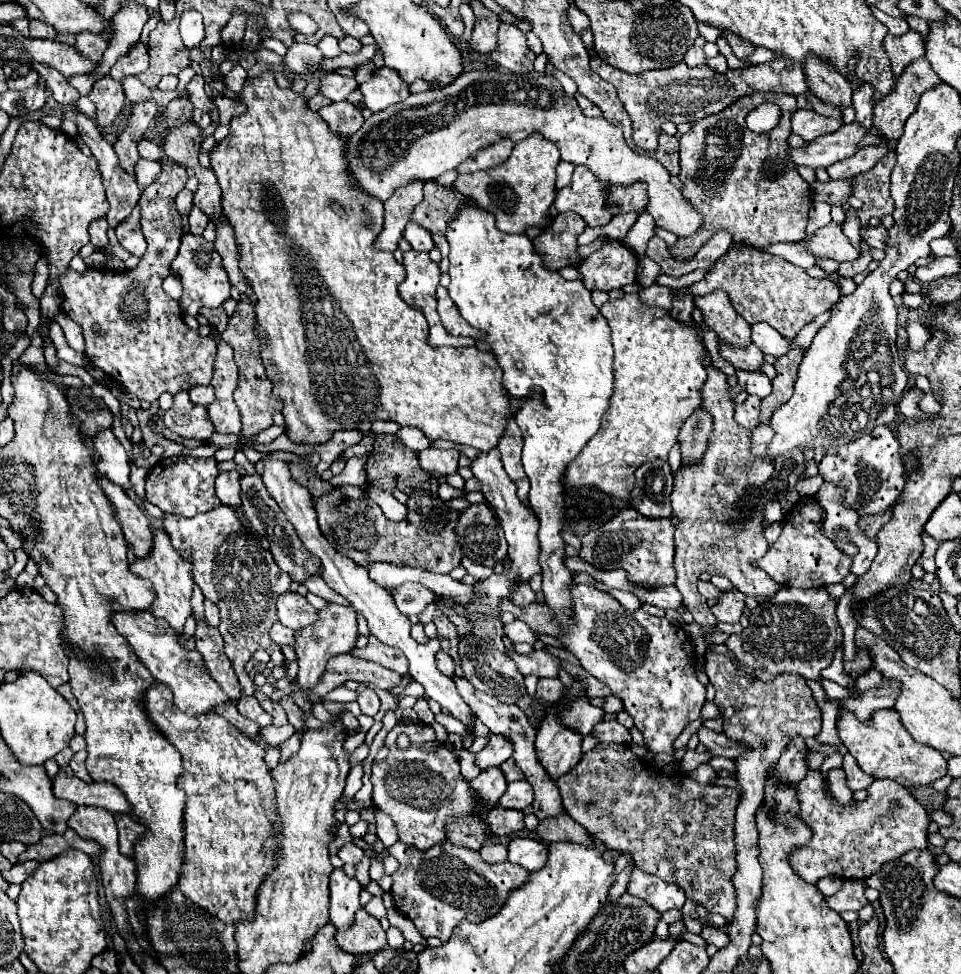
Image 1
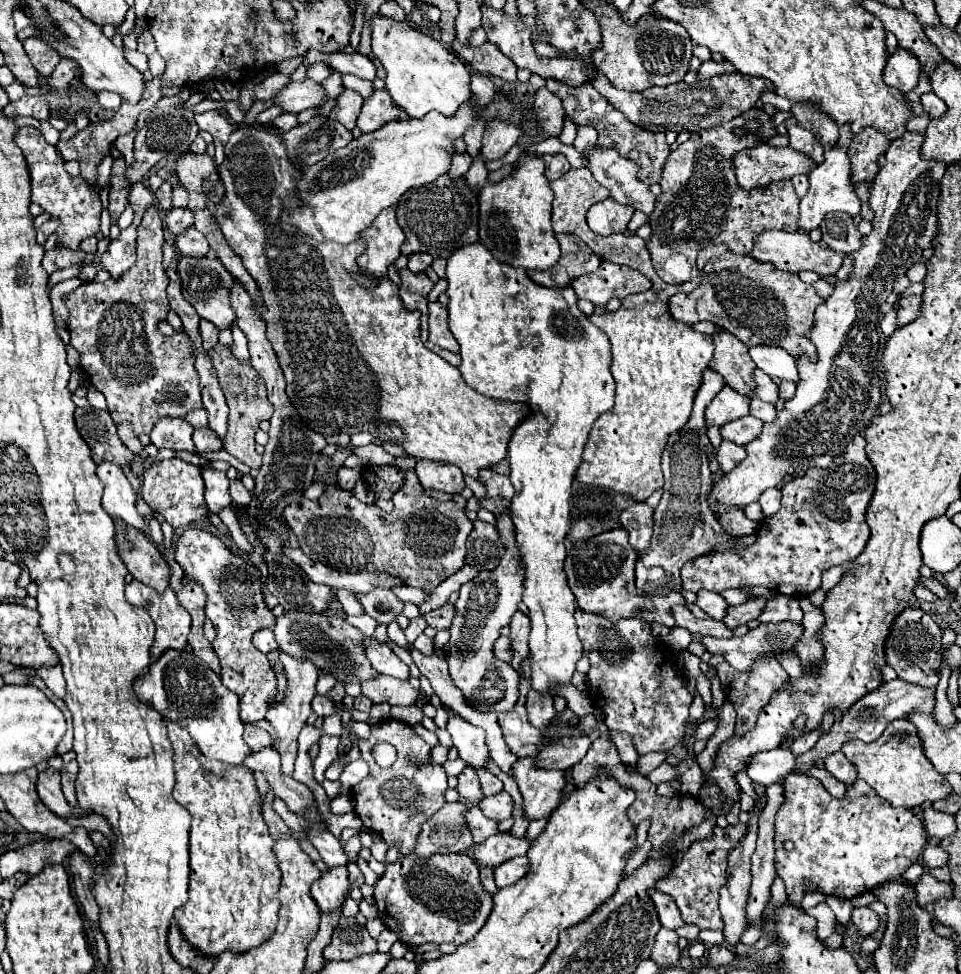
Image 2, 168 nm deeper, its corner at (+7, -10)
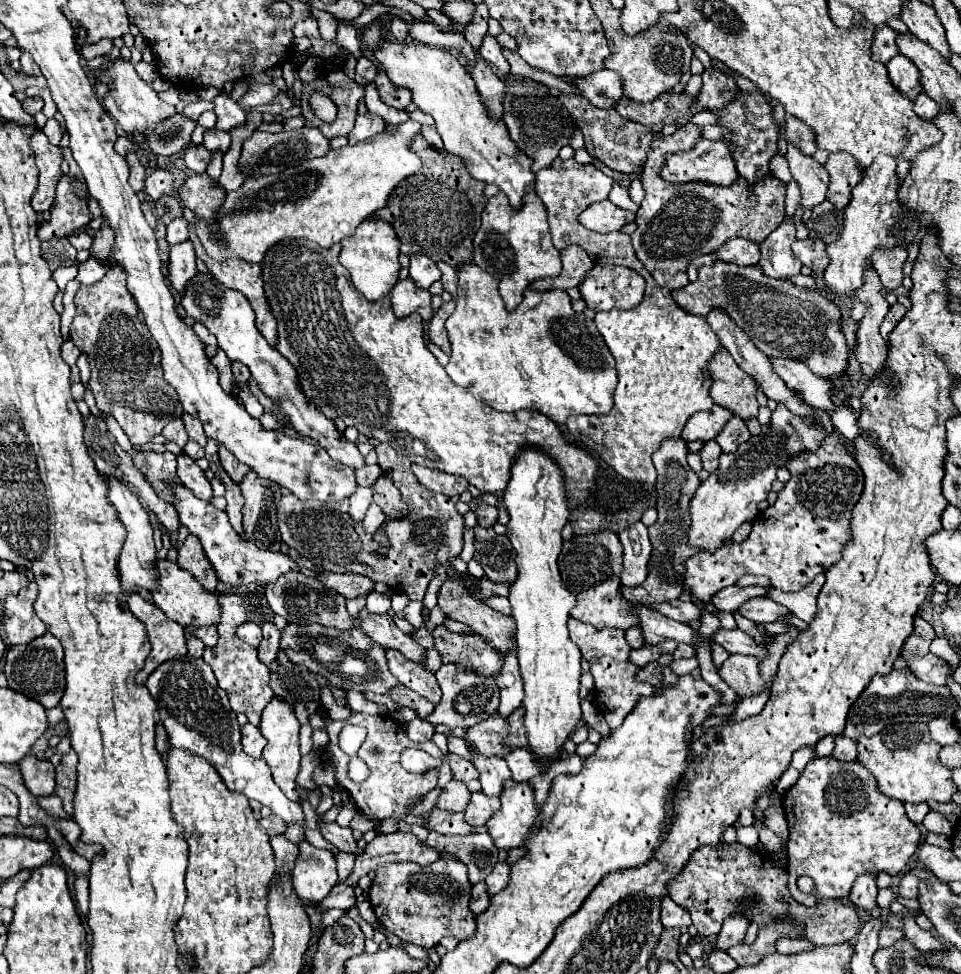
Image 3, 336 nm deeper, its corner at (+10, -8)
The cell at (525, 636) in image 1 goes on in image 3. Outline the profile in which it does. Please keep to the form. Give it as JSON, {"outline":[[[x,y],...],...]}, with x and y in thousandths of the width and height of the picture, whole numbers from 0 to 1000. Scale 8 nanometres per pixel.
{"outline":[[[456,643],[450,653],[454,657],[454,667],[460,671],[462,682],[475,680],[481,682],[481,686],[493,686],[504,694],[516,694],[524,682],[522,671],[499,653],[472,651],[466,649],[462,643]]]}

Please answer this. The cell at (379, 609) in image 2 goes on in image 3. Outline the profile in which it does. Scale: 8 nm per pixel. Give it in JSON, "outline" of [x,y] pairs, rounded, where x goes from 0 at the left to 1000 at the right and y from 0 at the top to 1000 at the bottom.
{"outline":[[[331,587],[331,595],[341,604],[354,608],[358,614],[377,614],[389,606],[389,598],[375,589],[348,589],[348,587]]]}

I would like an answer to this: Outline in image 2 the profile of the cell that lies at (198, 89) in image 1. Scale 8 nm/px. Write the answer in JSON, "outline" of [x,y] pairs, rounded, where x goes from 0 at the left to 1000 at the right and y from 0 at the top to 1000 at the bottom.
{"outline":[[[211,115],[211,117],[205,117],[205,129],[213,136],[217,136],[222,142],[230,144],[232,148],[236,146],[238,138],[245,133],[242,127],[238,127],[228,115]]]}

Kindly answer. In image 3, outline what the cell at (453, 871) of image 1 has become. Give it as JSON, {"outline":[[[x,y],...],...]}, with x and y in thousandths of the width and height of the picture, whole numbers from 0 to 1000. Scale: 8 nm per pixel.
{"outline":[[[460,879],[443,891],[431,885],[393,889],[383,920],[404,959],[414,961],[418,967],[452,973],[462,961],[472,961],[479,967],[493,961],[495,940],[489,934],[489,914],[485,889],[470,879]]]}

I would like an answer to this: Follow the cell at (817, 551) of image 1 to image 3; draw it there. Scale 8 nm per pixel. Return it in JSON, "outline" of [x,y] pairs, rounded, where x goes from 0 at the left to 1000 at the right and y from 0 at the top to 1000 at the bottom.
{"outline":[[[860,448],[849,464],[826,468],[824,472],[820,472],[818,480],[822,483],[822,493],[810,507],[810,513],[785,532],[783,546],[774,556],[751,561],[747,563],[747,567],[726,567],[718,571],[718,575],[714,575],[712,606],[716,606],[730,618],[737,618],[747,606],[766,600],[774,589],[793,589],[801,593],[805,604],[812,604],[816,608],[830,608],[841,602],[849,589],[857,589],[876,573],[876,563],[884,556],[884,528],[899,501],[897,480],[893,478],[889,468],[884,468],[884,464],[880,464],[880,460],[872,456],[872,448]]]}

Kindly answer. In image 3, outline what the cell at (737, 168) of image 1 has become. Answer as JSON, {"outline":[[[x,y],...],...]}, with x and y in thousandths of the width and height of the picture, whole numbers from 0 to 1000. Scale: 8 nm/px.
{"outline":[[[714,127],[706,131],[701,140],[683,142],[674,156],[674,164],[668,175],[668,189],[672,201],[662,218],[662,238],[658,240],[658,253],[666,269],[674,275],[685,294],[706,298],[716,292],[714,273],[728,261],[743,261],[755,246],[766,242],[793,248],[816,226],[816,201],[818,189],[803,180],[784,191],[771,183],[762,191],[749,189],[693,189],[685,181],[689,164],[697,156],[714,156],[722,146],[730,144],[730,129]]]}

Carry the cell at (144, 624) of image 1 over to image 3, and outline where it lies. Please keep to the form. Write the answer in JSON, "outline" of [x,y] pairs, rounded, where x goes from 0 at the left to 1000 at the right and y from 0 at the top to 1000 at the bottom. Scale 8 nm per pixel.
{"outline":[[[185,674],[181,678],[173,678],[173,682],[166,682],[154,694],[152,704],[164,723],[164,735],[179,766],[194,768],[219,780],[239,811],[252,813],[256,819],[268,821],[273,828],[279,828],[298,846],[318,846],[314,828],[300,821],[296,813],[285,805],[281,786],[275,780],[262,778],[252,770],[246,733],[237,723],[235,710],[227,706],[221,686],[210,676]]]}

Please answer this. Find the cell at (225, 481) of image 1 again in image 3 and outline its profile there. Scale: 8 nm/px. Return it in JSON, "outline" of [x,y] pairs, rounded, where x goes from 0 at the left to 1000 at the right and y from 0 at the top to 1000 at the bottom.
{"outline":[[[187,466],[185,468],[185,491],[191,495],[194,501],[198,501],[208,513],[219,513],[221,511],[221,499],[219,493],[214,491],[212,483],[202,476],[200,470]]]}

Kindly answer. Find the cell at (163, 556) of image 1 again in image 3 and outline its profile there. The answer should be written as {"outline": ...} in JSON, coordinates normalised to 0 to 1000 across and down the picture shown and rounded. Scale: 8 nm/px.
{"outline":[[[146,610],[133,612],[133,624],[144,637],[152,641],[154,655],[158,661],[158,669],[152,676],[152,686],[142,694],[142,700],[150,702],[154,692],[160,690],[171,678],[196,669],[194,647],[185,639],[169,632],[169,628],[164,628],[164,622],[150,616]]]}

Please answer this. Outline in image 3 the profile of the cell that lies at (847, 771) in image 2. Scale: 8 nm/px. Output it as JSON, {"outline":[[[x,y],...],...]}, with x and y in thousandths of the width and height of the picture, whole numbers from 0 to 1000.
{"outline":[[[872,756],[866,776],[868,776],[870,780],[874,780],[874,782],[889,782],[889,780],[891,780],[891,760]]]}

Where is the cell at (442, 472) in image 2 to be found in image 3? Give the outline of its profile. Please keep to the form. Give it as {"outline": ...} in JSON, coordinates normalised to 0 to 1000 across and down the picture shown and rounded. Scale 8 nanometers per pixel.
{"outline":[[[429,476],[429,483],[433,487],[433,491],[447,503],[452,505],[460,505],[464,509],[479,509],[483,503],[487,503],[487,493],[481,493],[481,489],[470,489],[470,487],[462,487],[456,483],[447,483],[447,480],[439,480],[435,476]]]}

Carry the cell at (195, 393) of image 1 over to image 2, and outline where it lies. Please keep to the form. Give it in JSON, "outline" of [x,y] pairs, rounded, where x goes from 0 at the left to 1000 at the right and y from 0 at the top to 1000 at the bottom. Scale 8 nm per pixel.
{"outline":[[[207,419],[207,421],[199,421],[193,431],[201,437],[201,439],[213,439],[215,437],[215,423],[213,419]]]}

